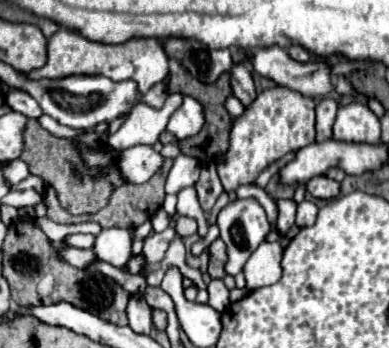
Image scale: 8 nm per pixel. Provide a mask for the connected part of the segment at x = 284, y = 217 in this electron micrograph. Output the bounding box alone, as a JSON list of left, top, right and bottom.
[274,199,296,237]

